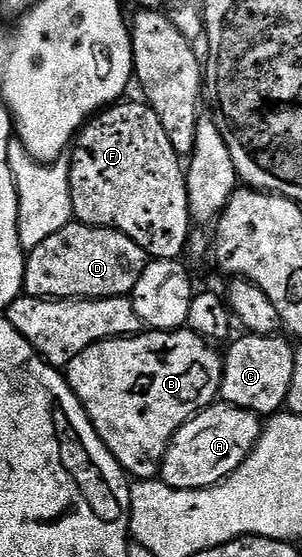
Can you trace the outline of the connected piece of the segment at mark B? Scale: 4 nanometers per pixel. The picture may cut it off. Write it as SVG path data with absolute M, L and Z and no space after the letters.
M187 327L173 331L143 331L133 337L115 337L108 341L96 343L92 347L80 351L80 355L76 355L69 365L65 366L64 376L67 383L70 384L70 390L80 399L80 403L92 423L92 427L98 432L100 439L106 444L111 455L117 459L123 473L140 481L157 478L162 467L162 460L166 454L166 449L170 445L170 440L174 438L174 432L185 421L189 421L190 418L195 417L199 411L208 408L219 400L222 388L222 362L224 357L221 352L217 353L213 348L217 349L213 344L207 343L206 339L191 332Z

